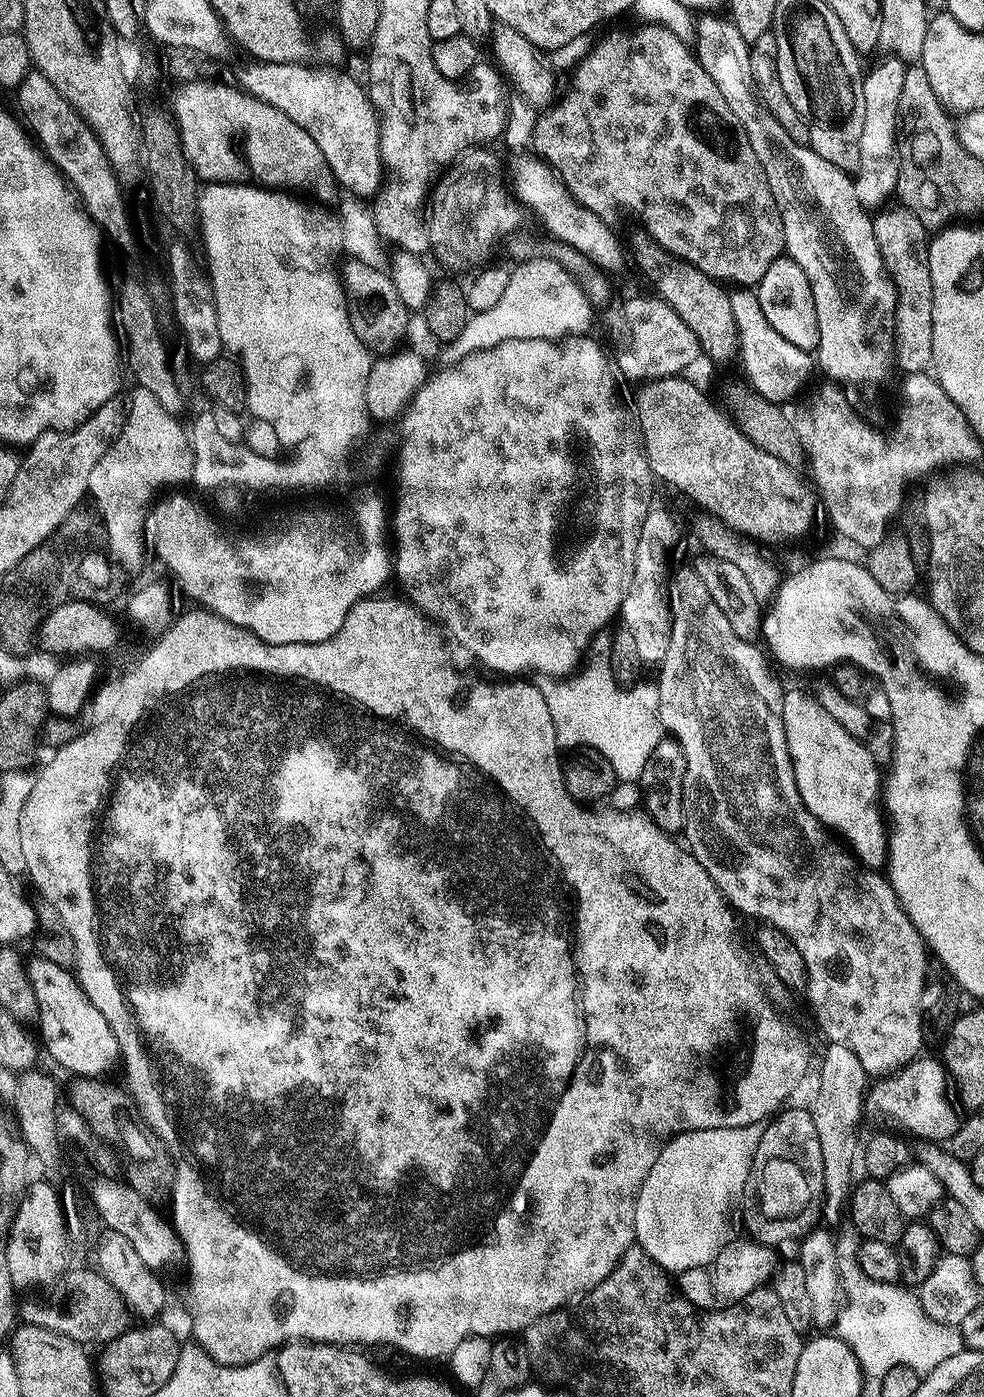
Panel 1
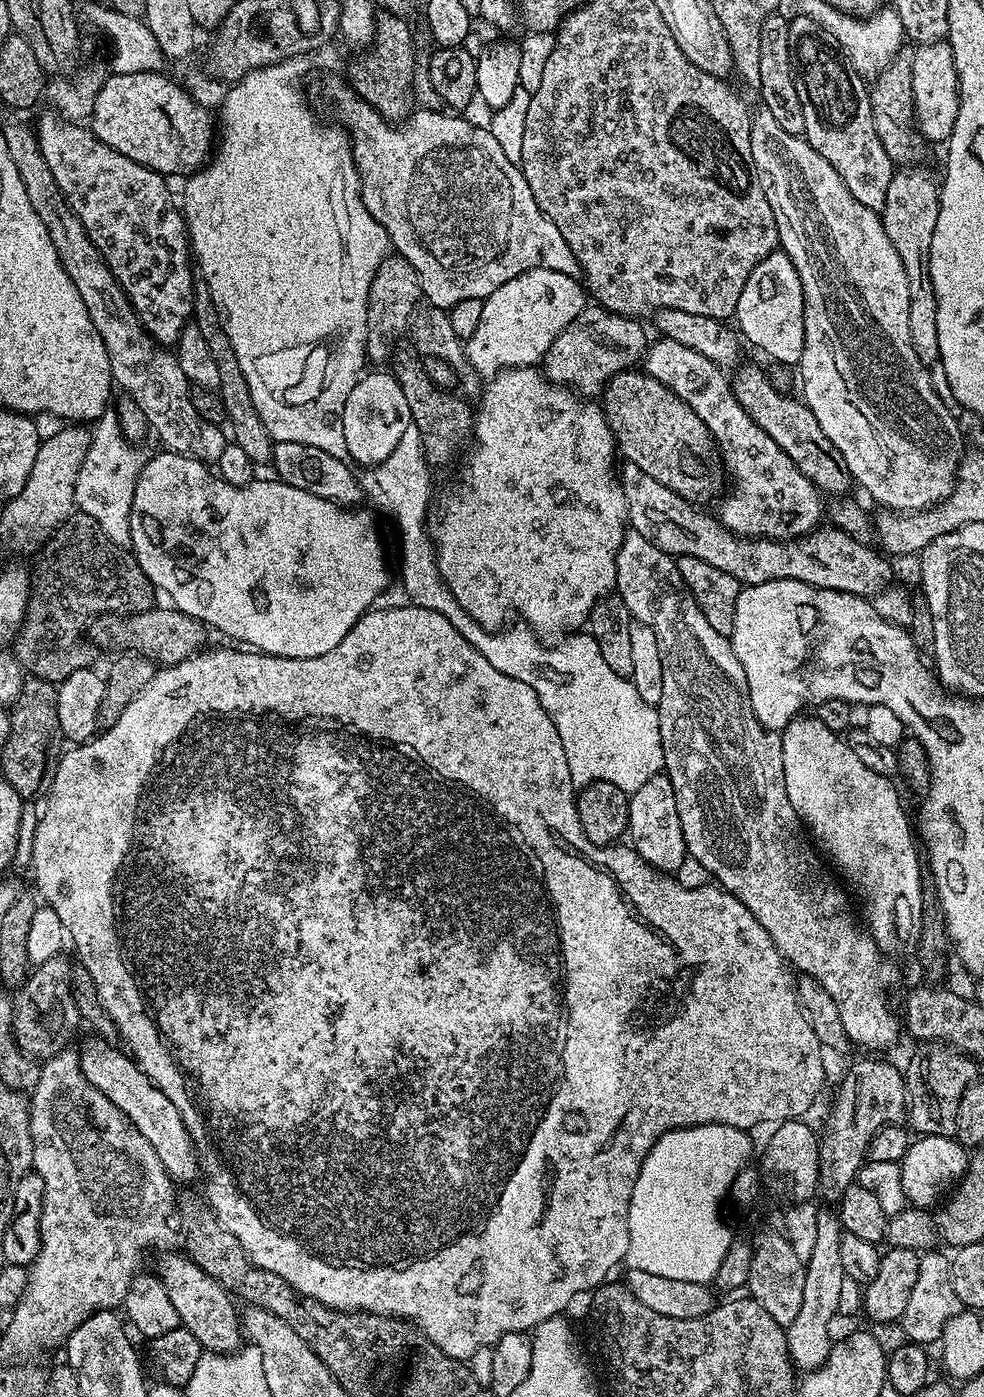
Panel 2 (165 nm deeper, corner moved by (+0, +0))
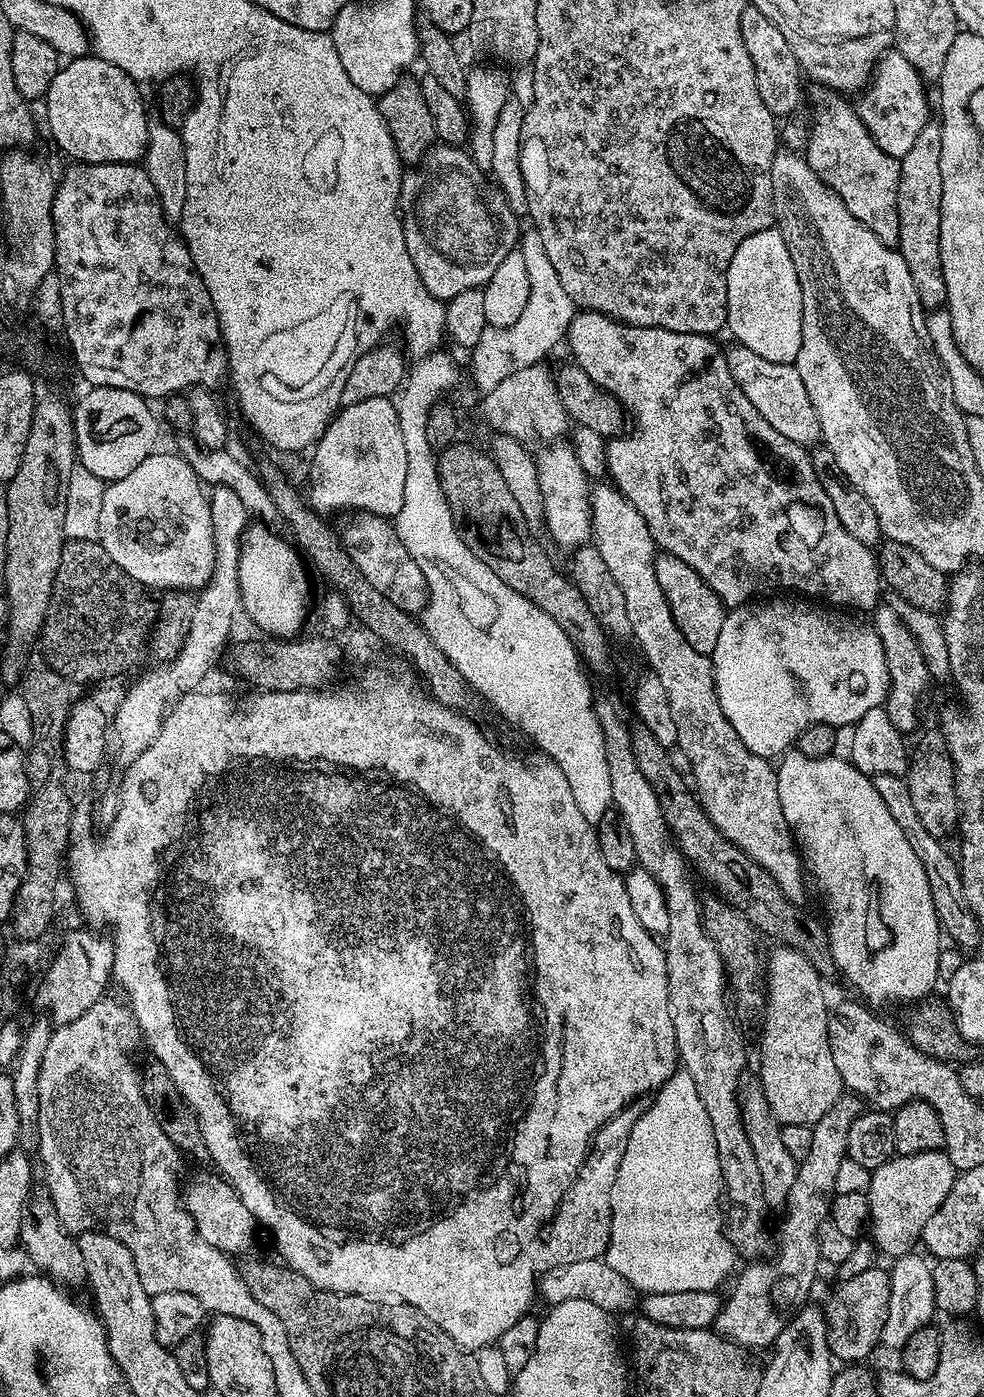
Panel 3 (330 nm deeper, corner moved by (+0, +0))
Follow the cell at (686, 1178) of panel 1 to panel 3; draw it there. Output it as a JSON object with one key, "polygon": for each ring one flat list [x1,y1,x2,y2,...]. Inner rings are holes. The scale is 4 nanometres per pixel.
{"polygon":[[677,1070,669,1076,662,1085,660,1091,655,1093,652,1105,645,1107,639,1118,630,1130,629,1141,626,1142,626,1150,622,1155,622,1160,618,1166,618,1174,614,1178,614,1190,610,1198,612,1207,612,1229,608,1239,608,1251,604,1253,602,1259,608,1263,610,1270,618,1270,626,1282,630,1282,637,1293,647,1294,650,1292,677,1292,678,1290,702,1290,703,1292,717,1291,720,1283,733,1275,737,1267,738,1253,728,1240,728,1235,724,1233,724,1216,722,1215,722,1181,720,1179,720,1167,715,1160,714,1130,710,1126,710,1120,704,1120,706,1106,702,1106,702,1098,698,1098,698,1090,694,1086,694,1078,683,1070]]}

